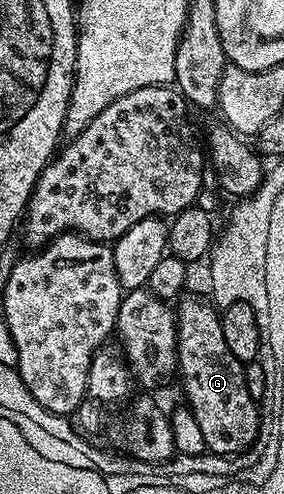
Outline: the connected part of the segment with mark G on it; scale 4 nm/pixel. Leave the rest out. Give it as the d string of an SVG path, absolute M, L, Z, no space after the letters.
M197 298L180 299L181 307L176 307L177 316L177 374L181 386L185 389L184 401L190 412L199 420L199 428L203 432L206 451L210 455L236 456L243 454L257 439L261 431L261 415L258 403L247 392L245 367L235 356L231 356L231 348L227 348L227 340L223 340L221 315L208 301L200 302Z

